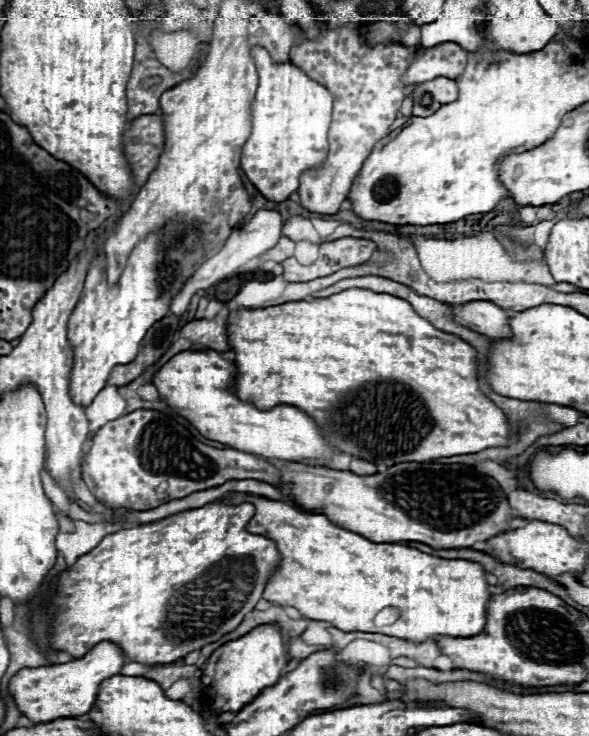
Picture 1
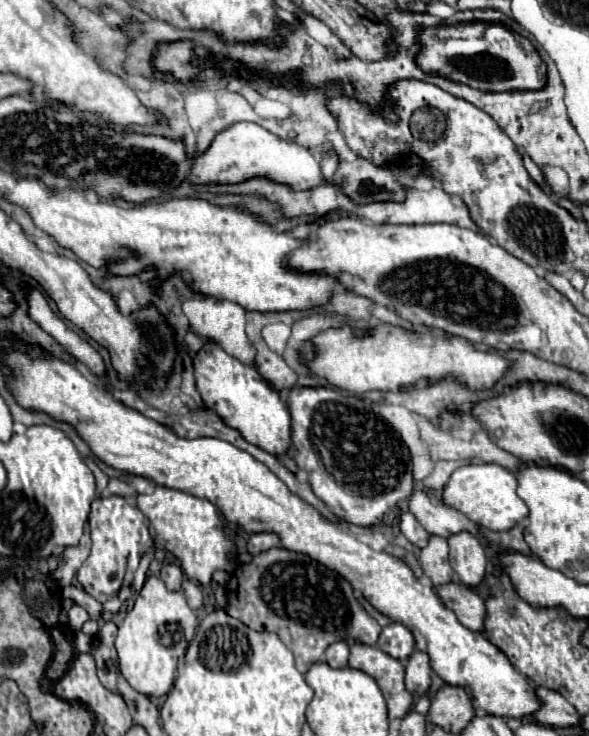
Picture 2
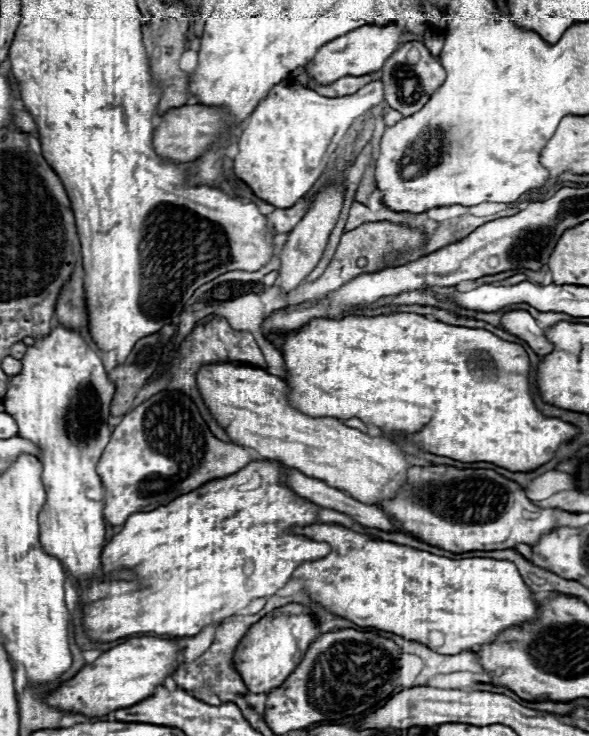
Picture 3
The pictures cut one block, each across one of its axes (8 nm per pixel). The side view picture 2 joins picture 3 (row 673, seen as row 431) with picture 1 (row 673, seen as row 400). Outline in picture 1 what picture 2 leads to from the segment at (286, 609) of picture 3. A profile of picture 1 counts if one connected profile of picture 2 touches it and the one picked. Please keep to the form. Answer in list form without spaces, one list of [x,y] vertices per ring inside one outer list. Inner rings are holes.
[[[260,624],[244,638],[222,644],[218,650],[214,650],[202,668],[202,688],[206,688],[212,710],[218,714],[238,712],[242,706],[250,704],[264,688],[274,686],[282,678],[288,660],[290,658],[284,634],[276,624]]]

